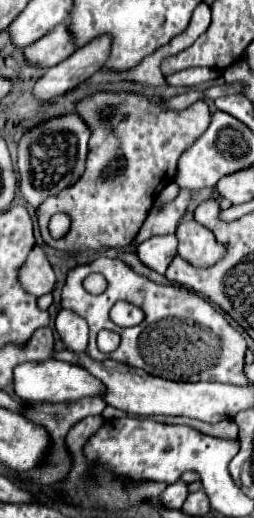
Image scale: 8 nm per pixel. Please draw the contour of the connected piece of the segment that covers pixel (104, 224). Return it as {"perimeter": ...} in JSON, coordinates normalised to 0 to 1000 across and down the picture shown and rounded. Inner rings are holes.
{"perimeter":[[[382,176],[295,199],[303,222],[343,237],[358,253],[343,322],[319,346],[287,361],[193,380],[154,400],[146,407],[154,442],[185,473],[240,485],[335,485],[335,481],[390,481],[390,477],[500,477],[516,469],[516,461],[539,454],[547,438],[563,434],[610,380],[634,373],[642,361],[681,353],[697,334],[697,307],[736,284],[752,284],[760,268],[776,268],[823,245],[823,234],[831,234],[823,203],[799,191],[768,195],[760,203],[713,214],[634,207],[634,199],[642,199],[642,187],[626,183],[579,187],[524,176],[476,176],[476,180]],[[217,411],[256,411],[280,419],[280,438],[264,454],[240,461],[209,461],[185,442],[193,423]]]}

